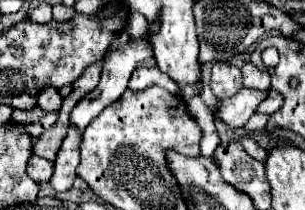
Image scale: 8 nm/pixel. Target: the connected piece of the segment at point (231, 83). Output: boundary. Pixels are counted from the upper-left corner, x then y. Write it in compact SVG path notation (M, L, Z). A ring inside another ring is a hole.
M216 62L212 68L210 88L218 98L230 98L242 88L240 68L230 62Z

